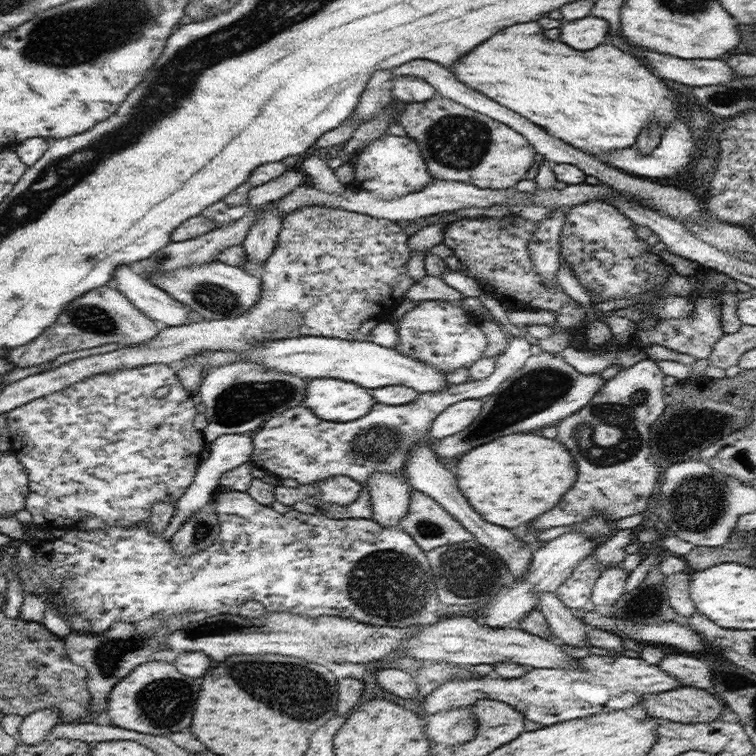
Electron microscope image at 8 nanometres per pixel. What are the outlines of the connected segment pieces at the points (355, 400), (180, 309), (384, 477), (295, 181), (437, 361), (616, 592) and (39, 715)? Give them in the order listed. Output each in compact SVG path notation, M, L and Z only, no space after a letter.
M328 377L309 379L303 403L316 417L333 422L363 418L376 404L369 389Z
M120 265L113 279L118 285L117 290L152 321L164 322L170 327L180 326L191 314L191 308L154 286L134 266Z
M377 472L368 479L371 503L373 504L372 520L380 526L398 527L401 518L408 514L411 501L412 486L408 484L401 473Z
M288 168L280 176L273 178L271 181L252 187L249 192L248 205L264 206L269 202L279 200L286 196L293 188L302 185L304 174L292 168Z
M444 300L420 301L416 308L406 312L395 325L400 333L396 351L417 358L446 375L463 366L471 367L484 356L488 346L488 338L480 329L480 319L463 310L459 303Z
M622 566L604 569L598 577L591 594L590 607L614 604L620 596L625 594L625 584L629 572Z
M44 709L25 716L16 735L20 743L35 745L39 742L47 742L51 730L59 722L60 715L58 709Z

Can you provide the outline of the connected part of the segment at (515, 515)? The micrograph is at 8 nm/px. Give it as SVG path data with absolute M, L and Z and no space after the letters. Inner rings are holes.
M510 434L470 450L458 464L458 486L484 520L514 528L554 508L576 482L578 470L568 448L536 434Z

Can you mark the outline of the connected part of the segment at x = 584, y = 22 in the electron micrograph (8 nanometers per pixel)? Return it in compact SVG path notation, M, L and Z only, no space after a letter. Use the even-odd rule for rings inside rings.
M596 16L580 18L562 26L562 42L576 50L592 50L606 41L608 22Z

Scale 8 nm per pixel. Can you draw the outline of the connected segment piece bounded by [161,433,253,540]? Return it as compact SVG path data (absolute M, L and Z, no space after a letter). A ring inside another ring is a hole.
M228 433L222 434L213 440L211 451L208 458L199 464L198 472L192 481L192 484L184 491L184 494L175 501L175 513L170 519L166 530L161 534L167 540L171 540L175 534L181 530L181 526L193 516L193 514L204 508L212 499L213 491L218 487L220 477L230 470L238 468L245 462L250 462L250 457L253 453L253 442L251 435L243 433Z

